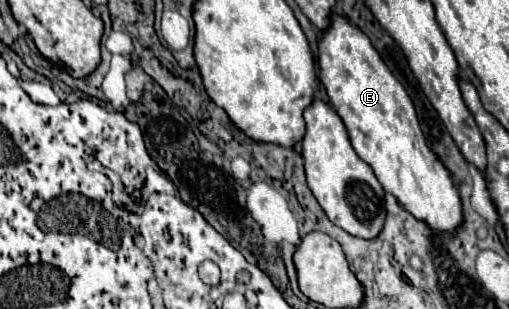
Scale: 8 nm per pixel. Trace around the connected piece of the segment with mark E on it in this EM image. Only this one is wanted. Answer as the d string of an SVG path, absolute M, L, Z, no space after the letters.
M334 16L318 48L318 76L350 134L356 154L370 164L382 188L392 194L406 212L432 230L454 234L464 224L458 188L452 182L450 170L426 144L410 96L386 68L368 36L346 18Z

